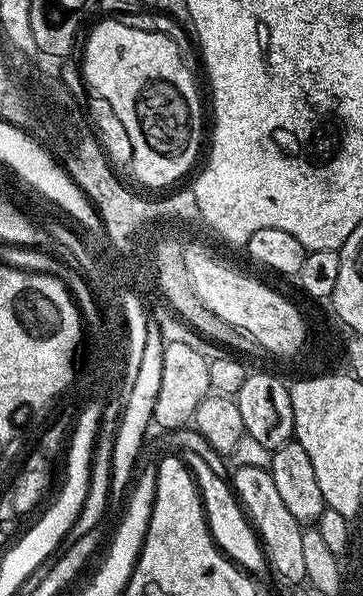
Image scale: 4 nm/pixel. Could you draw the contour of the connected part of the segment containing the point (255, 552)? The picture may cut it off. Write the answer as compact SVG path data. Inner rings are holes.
M194 450L181 451L183 464L190 469L194 476L194 484L202 499L204 513L210 527L210 537L214 539L219 550L237 564L243 571L251 575L267 573L268 563L259 543L258 535L252 529L229 481L226 482L197 454ZM254 573L254 574L253 574Z

